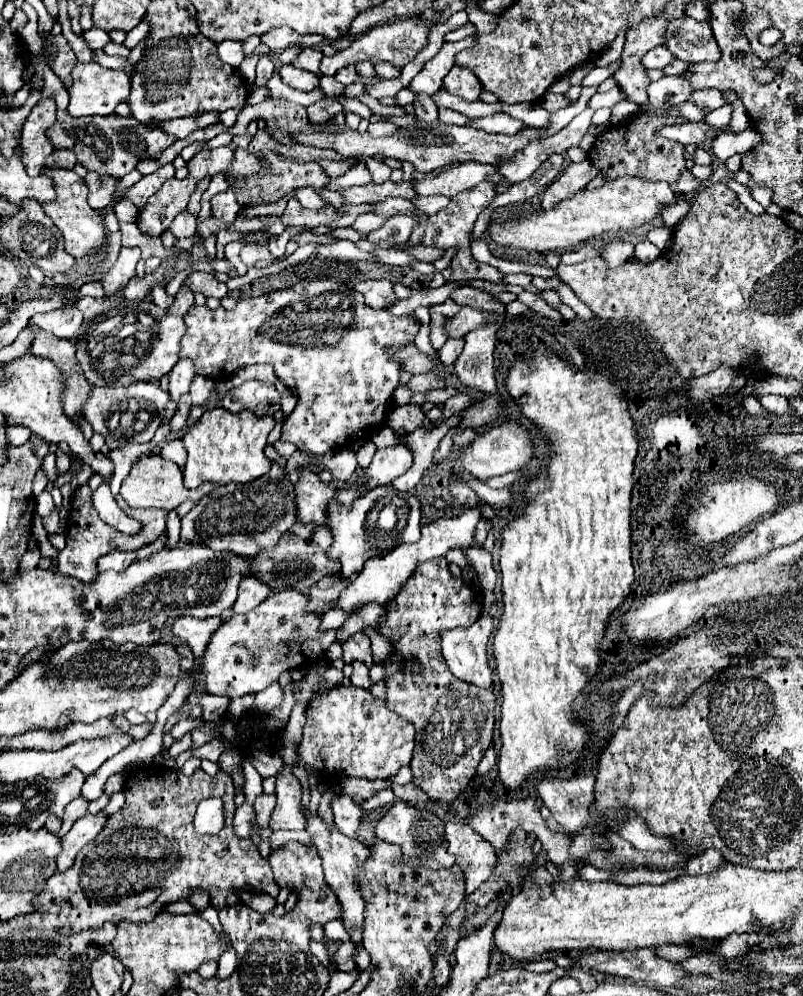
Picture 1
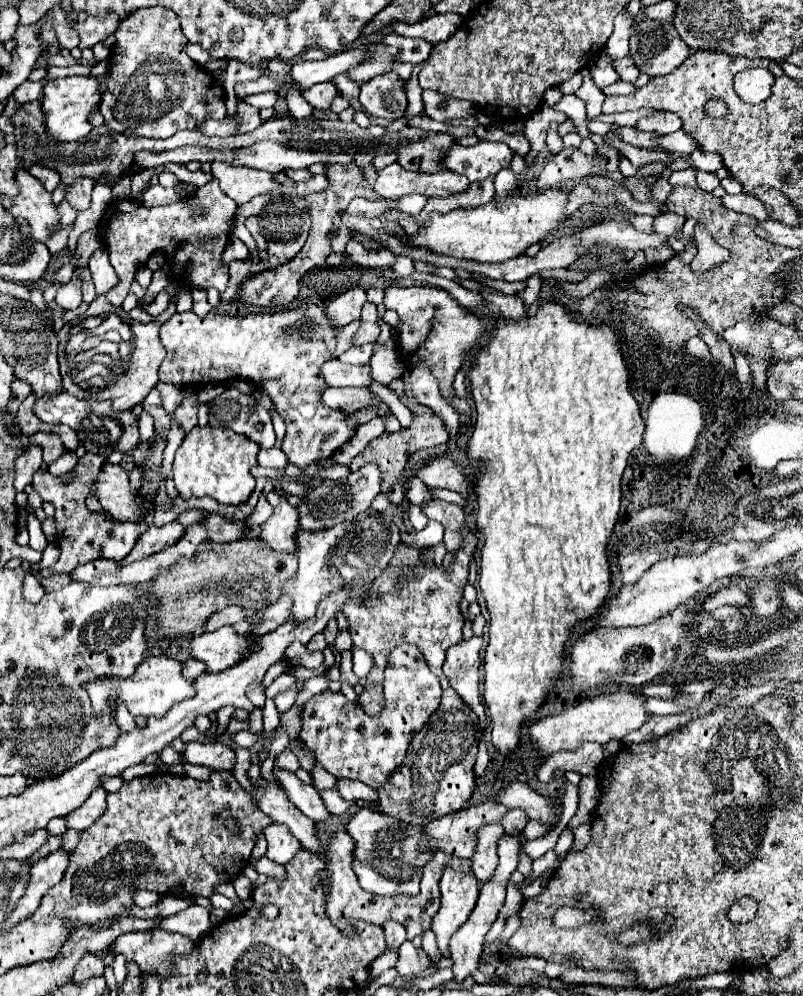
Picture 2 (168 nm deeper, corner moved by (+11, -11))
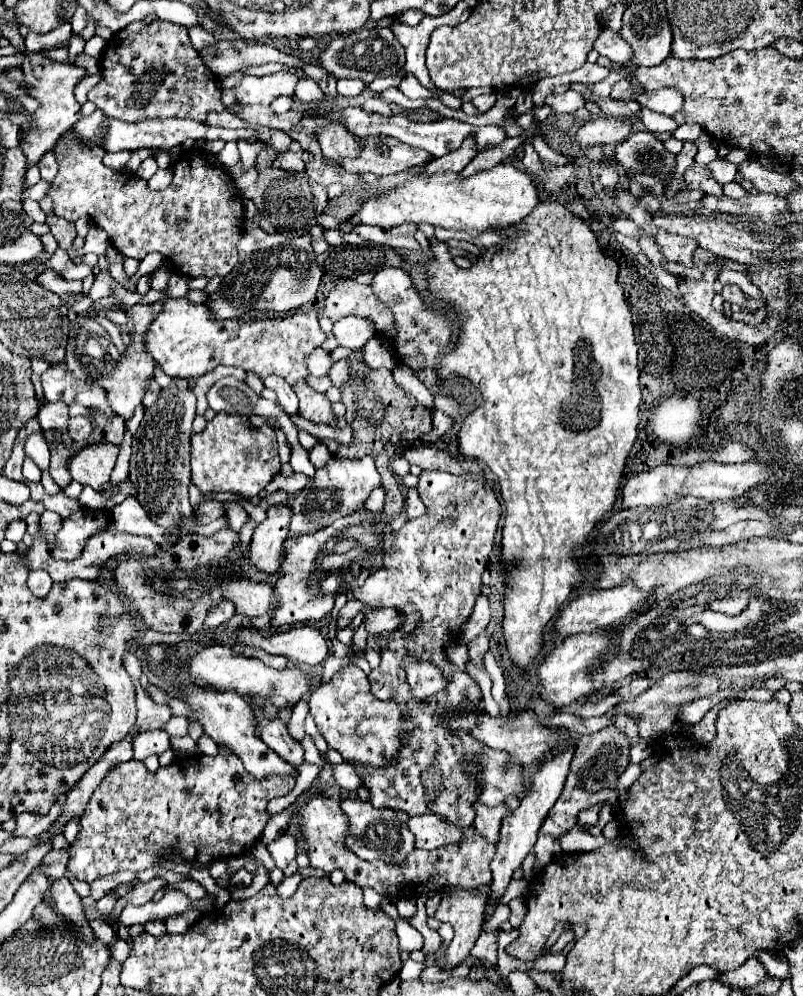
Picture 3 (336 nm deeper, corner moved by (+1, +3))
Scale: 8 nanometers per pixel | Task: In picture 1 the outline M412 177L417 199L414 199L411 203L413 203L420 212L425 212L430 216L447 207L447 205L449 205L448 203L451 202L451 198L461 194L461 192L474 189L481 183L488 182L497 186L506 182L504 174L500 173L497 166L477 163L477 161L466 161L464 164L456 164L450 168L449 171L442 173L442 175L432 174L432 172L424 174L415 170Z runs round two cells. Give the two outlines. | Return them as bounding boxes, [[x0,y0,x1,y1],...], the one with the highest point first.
[[412,161,506,198],[411,195,451,215]]

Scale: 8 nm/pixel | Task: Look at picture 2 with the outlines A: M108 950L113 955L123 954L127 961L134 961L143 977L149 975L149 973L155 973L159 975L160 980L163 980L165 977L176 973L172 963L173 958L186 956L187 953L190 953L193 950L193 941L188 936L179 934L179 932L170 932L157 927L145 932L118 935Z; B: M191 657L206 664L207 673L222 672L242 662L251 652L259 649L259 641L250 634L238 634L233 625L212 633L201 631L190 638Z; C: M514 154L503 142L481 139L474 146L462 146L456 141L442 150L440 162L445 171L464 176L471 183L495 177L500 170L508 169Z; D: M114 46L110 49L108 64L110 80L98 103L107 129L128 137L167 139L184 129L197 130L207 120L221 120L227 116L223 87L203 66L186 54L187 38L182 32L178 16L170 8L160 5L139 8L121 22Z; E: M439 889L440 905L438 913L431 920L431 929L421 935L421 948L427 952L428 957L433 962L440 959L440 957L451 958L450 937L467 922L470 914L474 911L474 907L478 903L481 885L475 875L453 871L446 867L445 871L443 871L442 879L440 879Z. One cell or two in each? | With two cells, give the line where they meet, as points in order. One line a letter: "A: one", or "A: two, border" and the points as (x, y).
A: one
B: one
C: one
D: one
E: two, border (431, 928), (436, 942), (441, 956)

